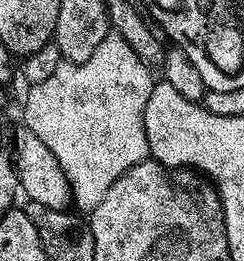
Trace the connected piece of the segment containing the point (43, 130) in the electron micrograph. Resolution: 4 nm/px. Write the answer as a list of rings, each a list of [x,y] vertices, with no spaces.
[[[109,33],[102,41],[102,45],[98,45],[98,49],[94,49],[94,53],[85,63],[73,65],[67,61],[61,62],[60,67],[54,70],[54,73],[51,74],[46,81],[42,81],[41,84],[34,84],[27,88],[28,96],[24,99],[23,126],[30,133],[34,133],[34,137],[38,137],[38,141],[42,141],[42,145],[46,145],[46,149],[50,149],[50,153],[54,153],[58,165],[64,171],[64,176],[68,178],[68,184],[71,187],[71,202],[74,204],[77,212],[84,213],[97,207],[102,201],[102,197],[106,197],[110,185],[114,185],[114,181],[118,181],[118,177],[122,177],[122,173],[126,173],[134,165],[143,163],[149,158],[146,129],[144,128],[144,114],[146,113],[146,101],[150,101],[154,76],[148,72],[147,65],[144,64],[140,58],[142,58],[141,52],[134,50],[126,42],[123,34]]]

